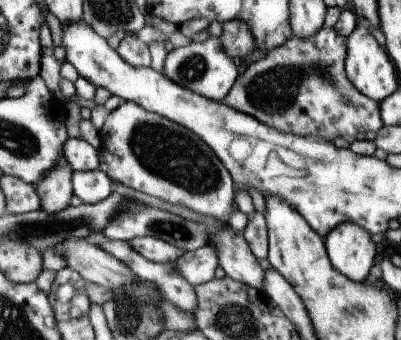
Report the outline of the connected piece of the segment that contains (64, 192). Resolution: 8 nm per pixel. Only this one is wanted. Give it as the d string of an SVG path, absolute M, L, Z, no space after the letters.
M63 156L58 159L55 166L34 184L36 197L39 199L39 209L50 215L67 208L69 198L73 195L70 185L72 170Z

